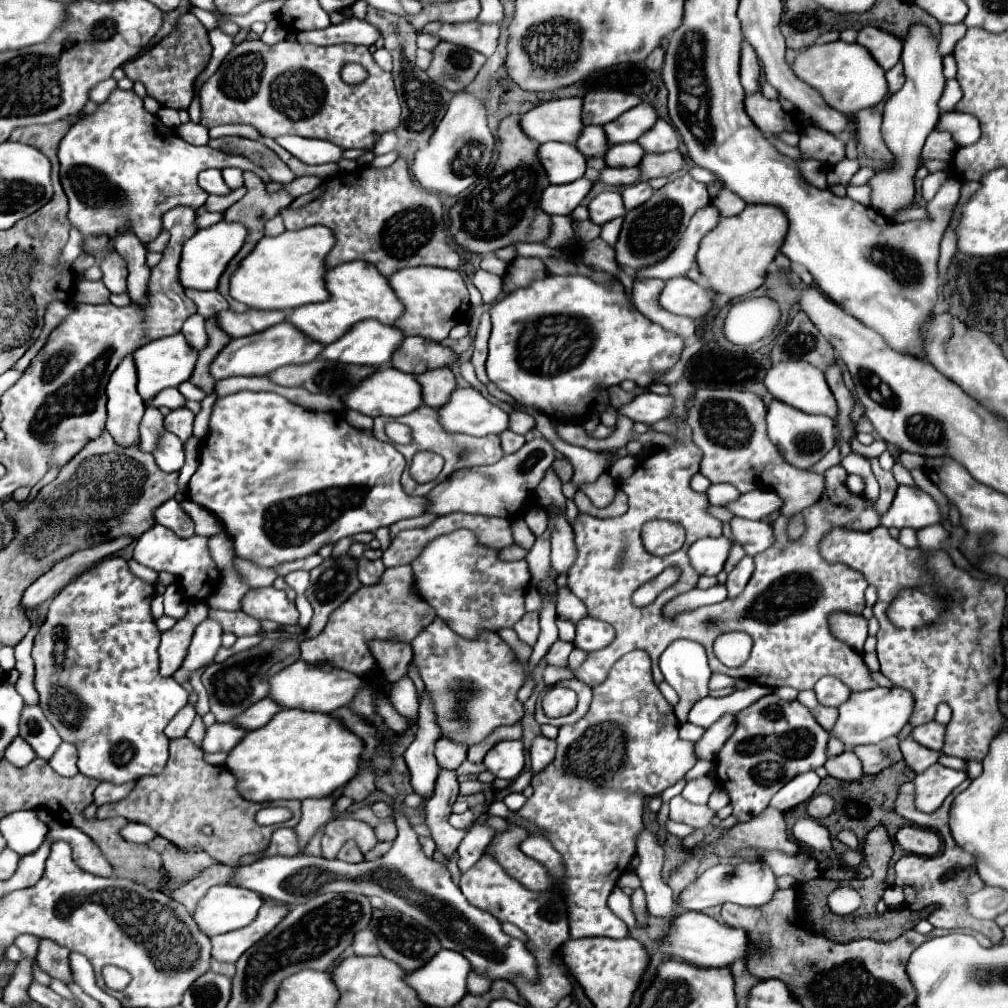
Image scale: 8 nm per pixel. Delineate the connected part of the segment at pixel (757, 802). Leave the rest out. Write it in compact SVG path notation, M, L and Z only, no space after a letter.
M764 695L740 711L740 715L736 715L736 729L716 759L716 781L728 791L734 815L740 821L754 819L790 779L822 767L828 759L828 739L830 733L824 731L798 701L782 701L778 695Z

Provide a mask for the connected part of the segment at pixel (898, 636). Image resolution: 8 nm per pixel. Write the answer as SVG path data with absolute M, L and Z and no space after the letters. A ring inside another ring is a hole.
M832 527L828 535L820 541L820 555L830 563L844 563L868 579L870 585L878 589L878 601L874 605L874 615L880 621L878 631L878 661L880 673L888 677L894 685L908 689L914 697L914 713L910 717L912 727L932 721L936 715L936 705L946 701L952 707L952 719L948 723L948 735L944 741L944 755L960 757L964 761L982 761L988 753L990 741L1002 731L1004 723L1000 723L1002 713L998 708L998 685L1004 673L1004 647L1002 647L1002 621L1004 621L1004 607L1006 607L1006 593L1000 583L992 581L978 581L972 579L966 571L958 569L946 551L936 553L922 553L920 549L908 549L900 545L896 539L890 537L886 527L876 527L872 531L850 531L846 527ZM926 577L932 577L940 587L944 587L950 603L948 609L942 611L936 623L930 623L922 629L898 629L886 615L882 605L890 605L892 599L900 593L900 589L916 589L926 583Z

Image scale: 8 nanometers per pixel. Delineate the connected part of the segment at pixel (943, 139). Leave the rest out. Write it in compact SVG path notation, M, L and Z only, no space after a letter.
M932 131L932 135L928 135L926 145L920 153L920 163L918 167L922 167L928 159L942 159L942 161L950 161L954 155L956 143L952 143L952 137L948 133L940 133L940 131Z

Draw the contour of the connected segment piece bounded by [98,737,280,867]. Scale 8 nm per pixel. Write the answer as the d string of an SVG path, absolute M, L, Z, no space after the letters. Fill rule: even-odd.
M182 737L170 741L170 759L160 775L138 779L126 799L98 807L98 819L120 815L128 821L144 823L178 847L200 847L218 863L234 867L244 855L264 853L272 833L280 827L262 827L254 821L254 813L262 807L268 805L246 801L238 793L236 777L226 767L208 765L200 749L188 737ZM204 825L210 825L214 835L204 835L200 831Z

